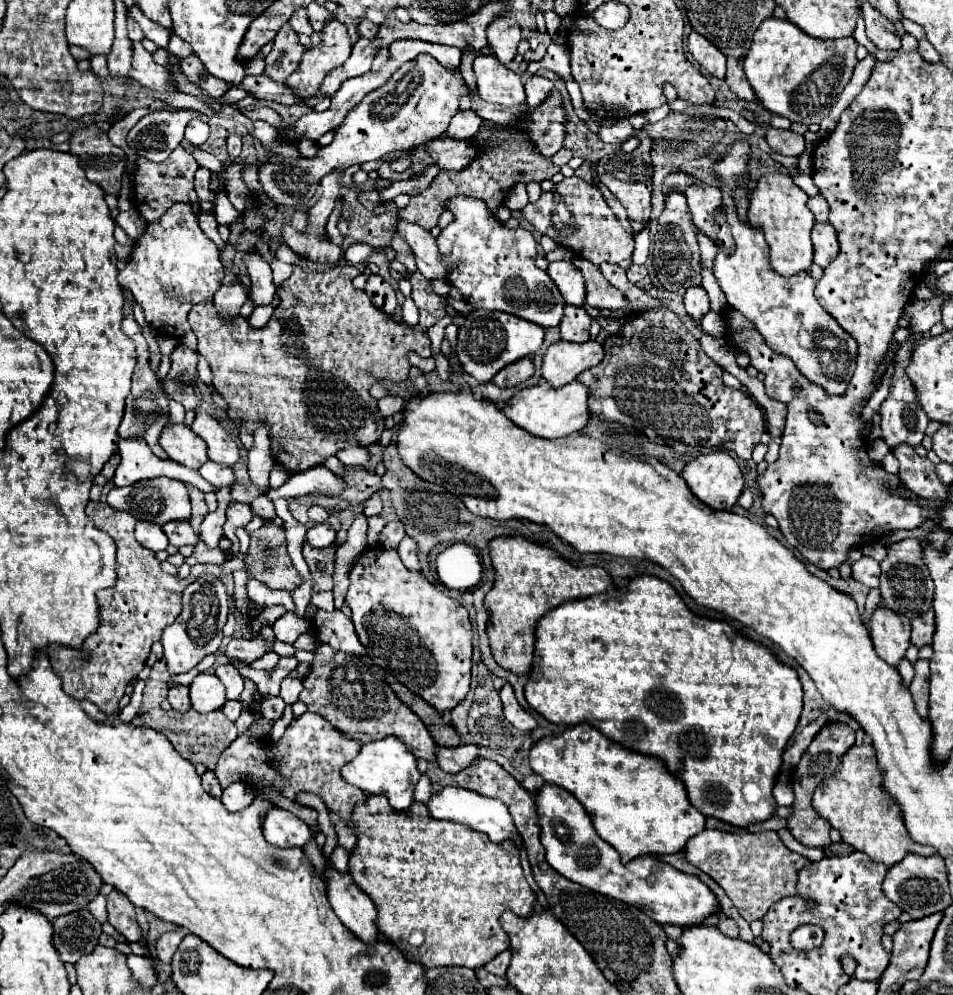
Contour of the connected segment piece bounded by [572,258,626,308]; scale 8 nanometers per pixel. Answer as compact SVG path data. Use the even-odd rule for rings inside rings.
M574 258L572 262L586 280L586 304L596 308L622 308L622 304L626 304L626 300L622 300L622 294L606 284L606 278L596 264L590 264L582 258Z

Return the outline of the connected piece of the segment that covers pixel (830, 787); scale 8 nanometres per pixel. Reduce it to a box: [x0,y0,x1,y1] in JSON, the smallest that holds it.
[812,744,932,868]

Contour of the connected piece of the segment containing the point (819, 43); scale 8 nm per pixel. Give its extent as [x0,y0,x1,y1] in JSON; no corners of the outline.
[744,18,856,124]

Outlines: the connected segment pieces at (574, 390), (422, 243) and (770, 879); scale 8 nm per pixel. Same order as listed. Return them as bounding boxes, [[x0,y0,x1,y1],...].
[[502,382,590,438],[398,220,456,280],[684,830,810,922]]

